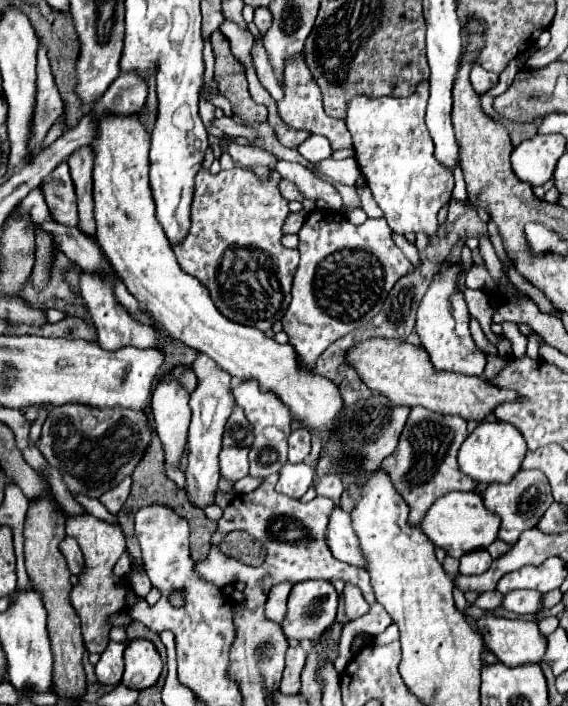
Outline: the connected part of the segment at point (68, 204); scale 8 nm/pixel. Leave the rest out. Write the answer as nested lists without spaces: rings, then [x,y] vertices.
[[[67,162],[59,164],[59,168],[55,168],[55,172],[47,176],[47,180],[43,180],[41,186],[55,220],[59,220],[59,224],[65,226],[79,226],[77,198],[75,198],[75,188],[69,176]]]

